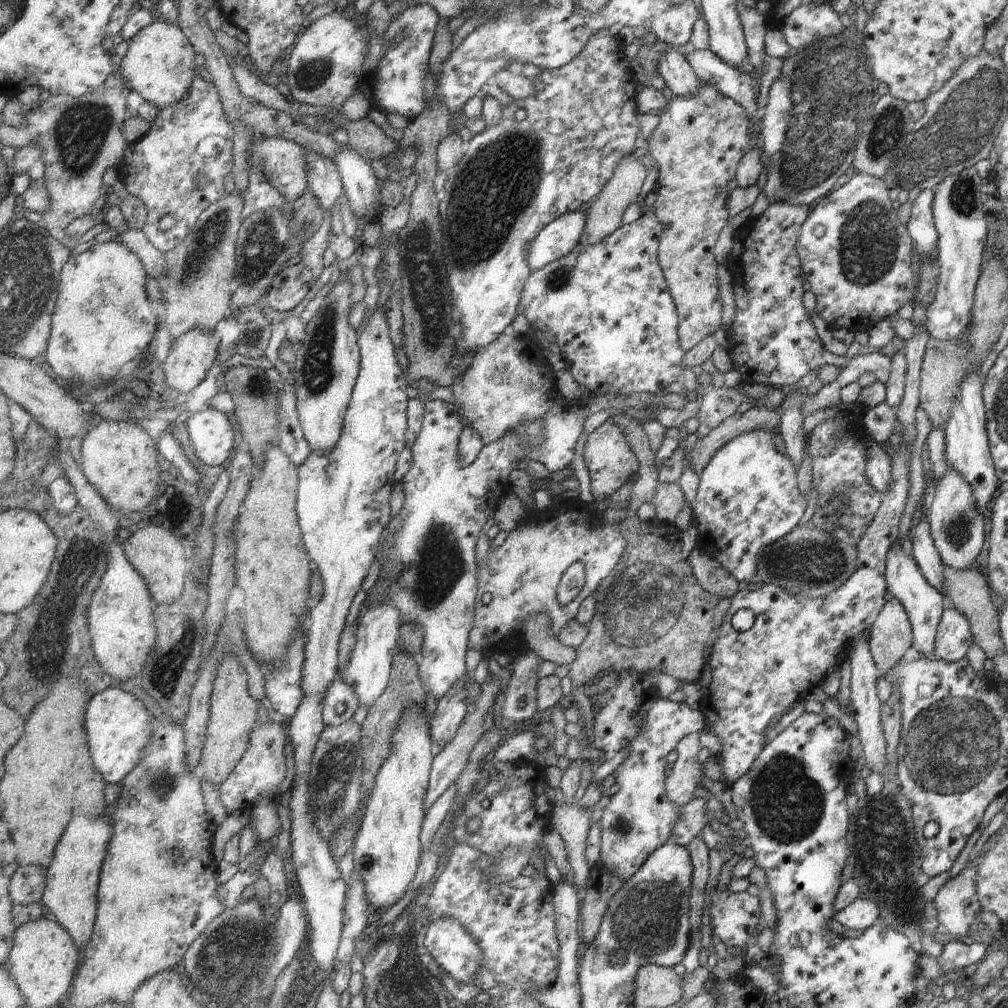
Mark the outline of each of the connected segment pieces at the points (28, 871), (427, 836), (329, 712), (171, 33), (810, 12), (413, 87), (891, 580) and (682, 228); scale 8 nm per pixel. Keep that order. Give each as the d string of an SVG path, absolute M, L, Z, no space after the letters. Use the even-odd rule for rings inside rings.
M41 866L19 868L17 876L12 875L10 893L17 905L29 905L42 900L47 888L48 869Z
M453 784L451 788L447 789L447 792L431 806L429 812L426 812L426 818L424 820L420 843L424 851L428 850L439 830L439 826L450 817L451 808L455 808L455 797L457 794L457 784Z
M342 680L333 682L329 686L325 700L323 700L324 722L326 726L341 726L352 720L359 708L359 696L355 690Z
M158 18L136 34L126 55L120 60L126 84L145 101L163 110L179 104L190 93L195 80L195 56L199 52L181 27Z
M828 3L806 4L795 8L777 25L791 51L803 50L821 38L849 33Z
M419 4L405 9L389 24L382 40L391 41L401 35L396 46L387 49L384 57L375 68L373 94L377 109L385 114L397 112L407 121L416 119L428 106L425 98L425 74L430 72L430 58L436 39L436 30L441 16L429 4Z
M895 544L889 548L887 556L885 556L884 568L884 583L885 588L889 594L902 603L902 607L907 613L910 628L912 646L924 658L932 658L933 654L933 640L935 640L936 628L945 609L945 596L937 592L935 588L931 588L919 572L917 565L913 558L903 552L901 547L896 547Z
M701 82L701 86L689 96L685 98L684 96L674 96L667 104L667 108L662 110L660 114L661 122L657 127L657 130L653 132L653 136L649 138L649 153L648 159L654 164L658 165L658 171L660 177L655 184L655 194L656 200L652 202L653 208L657 213L657 220L661 221L661 224L665 226L665 232L660 236L661 244L659 245L660 253L660 264L661 268L664 269L665 278L668 280L669 292L672 292L673 298L676 301L676 306L678 310L678 316L680 317L680 343L681 346L686 350L691 350L691 348L696 347L701 340L705 338L710 338L711 335L717 330L719 326L719 318L721 318L721 304L719 304L719 294L717 294L717 280L715 280L715 258L713 258L713 244L717 240L717 234L719 230L727 224L727 216L729 216L728 209L725 208L727 200L727 182L736 176L735 166L743 158L745 152L749 150L749 140L747 140L747 112L745 108L741 108L736 101L731 100L729 97L723 96L717 89L711 84L705 84Z

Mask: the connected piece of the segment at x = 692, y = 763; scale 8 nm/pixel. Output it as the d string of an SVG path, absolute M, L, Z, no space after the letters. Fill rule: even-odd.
M697 732L685 736L677 745L678 758L674 763L672 773L668 776L666 786L669 798L679 806L689 804L694 792L703 788L700 785L700 778L703 775L702 765L697 762L696 758L699 749Z

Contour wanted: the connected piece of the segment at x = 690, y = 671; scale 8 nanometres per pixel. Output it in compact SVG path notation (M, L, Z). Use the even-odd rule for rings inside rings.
M631 518L631 521L627 526L622 525L620 528L621 534L627 535L627 547L619 560L615 570L601 582L600 587L596 589L594 597L596 598L595 612L596 615L589 624L589 635L585 639L585 642L577 650L577 660L573 664L568 665L569 676L572 681L573 687L579 686L585 687L589 683L593 682L600 675L608 672L610 668L613 668L617 674L621 672L627 672L627 670L637 670L640 674L645 672L651 672L651 670L663 670L663 673L669 674L677 679L685 680L685 682L692 682L699 676L699 670L701 670L701 664L703 664L703 648L705 648L705 642L709 640L711 636L711 628L713 628L713 612L715 612L715 602L718 601L717 596L705 592L699 582L695 580L693 576L690 561L681 556L681 550L683 550L683 544L681 544L681 531L675 527L675 525L661 521L658 518L653 518L646 523L635 522Z

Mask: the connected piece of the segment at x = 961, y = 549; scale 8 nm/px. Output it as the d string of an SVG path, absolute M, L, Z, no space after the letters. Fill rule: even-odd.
M953 468L945 470L945 474L934 483L934 488L933 500L929 504L929 509L925 511L930 537L942 564L955 570L974 566L974 560L977 558L977 554L983 546L983 538L985 538L983 524L986 514L975 510L975 502L973 502L969 484Z

